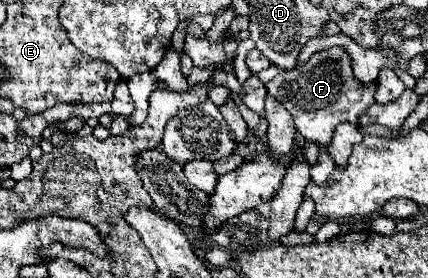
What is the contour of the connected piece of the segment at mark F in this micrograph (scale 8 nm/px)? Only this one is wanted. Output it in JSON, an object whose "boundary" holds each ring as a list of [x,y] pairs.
{"boundary":[[[335,45],[323,51],[317,51],[307,65],[301,69],[301,75],[277,75],[267,85],[267,91],[281,99],[285,109],[295,119],[295,127],[299,135],[303,135],[307,141],[315,141],[319,145],[329,145],[333,131],[339,123],[359,123],[359,117],[365,109],[375,105],[375,93],[377,93],[377,81],[361,83],[351,69],[351,55]]]}

